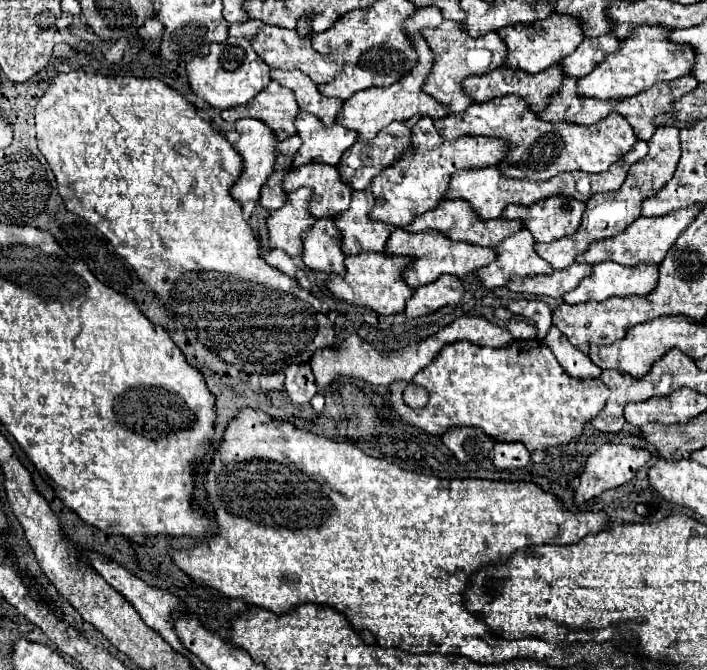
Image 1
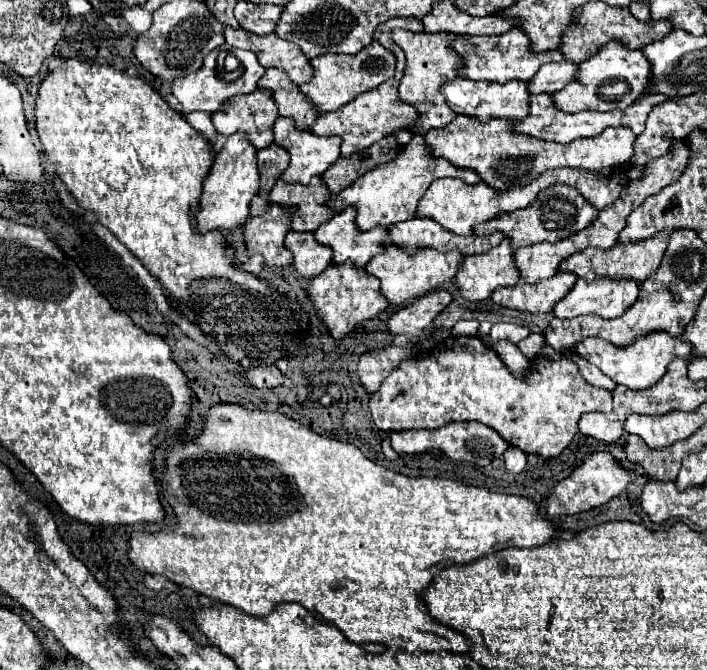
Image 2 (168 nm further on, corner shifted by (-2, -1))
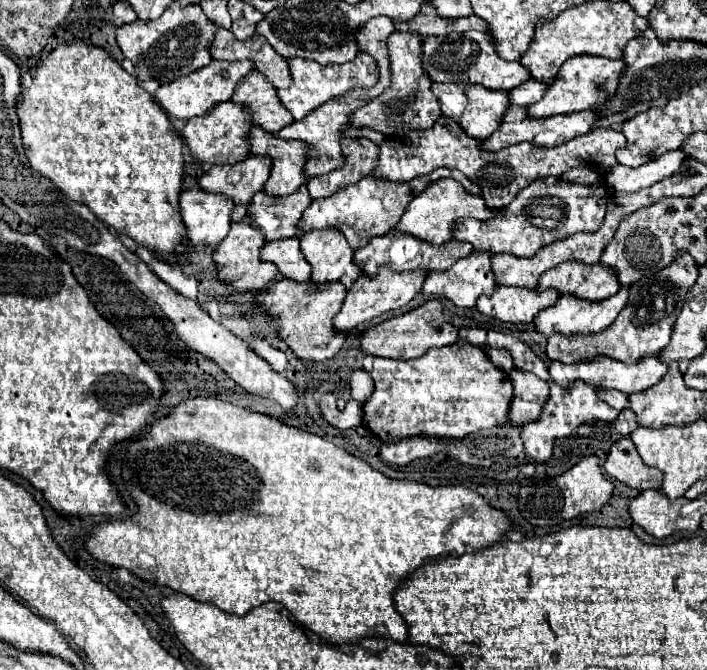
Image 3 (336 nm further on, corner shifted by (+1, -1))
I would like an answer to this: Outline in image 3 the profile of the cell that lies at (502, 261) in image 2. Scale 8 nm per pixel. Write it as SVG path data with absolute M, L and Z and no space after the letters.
M473 251L465 259L459 259L451 269L427 273L421 293L443 295L457 307L471 309L479 295L491 295L495 291L495 275L491 275L491 255Z

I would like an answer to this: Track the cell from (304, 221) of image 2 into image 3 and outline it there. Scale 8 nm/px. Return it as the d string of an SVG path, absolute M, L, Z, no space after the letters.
M299 187L297 193L285 197L269 197L261 191L251 199L247 215L251 227L255 227L265 241L277 241L299 233L297 223L309 205L311 197L307 195L307 187Z

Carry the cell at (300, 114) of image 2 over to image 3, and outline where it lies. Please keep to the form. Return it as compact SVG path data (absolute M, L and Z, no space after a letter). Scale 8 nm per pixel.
M251 71L237 83L231 101L249 109L251 123L269 133L281 131L293 123L291 113L283 107L283 103L279 103L277 89L271 87L263 75L257 75L257 71Z

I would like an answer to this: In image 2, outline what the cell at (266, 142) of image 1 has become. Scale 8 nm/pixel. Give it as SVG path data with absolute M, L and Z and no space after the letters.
M232 133L228 135L224 147L218 151L210 175L204 183L204 193L200 197L200 213L198 231L206 233L212 229L228 229L234 231L236 225L244 225L250 213L250 201L260 191L260 173L256 161L256 147L248 141L246 133Z

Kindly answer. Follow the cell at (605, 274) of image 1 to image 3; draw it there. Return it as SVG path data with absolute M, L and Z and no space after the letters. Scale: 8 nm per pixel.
M621 289L619 293L615 293L611 299L603 301L603 303L583 303L583 299L571 299L571 297L559 297L555 301L555 305L551 305L549 309L541 311L533 323L535 323L535 331L539 331L543 337L551 337L555 333L561 333L565 337L583 333L583 335L591 335L591 333L599 333L603 329L607 329L615 317L619 315L619 311L625 307L627 303L627 289Z

